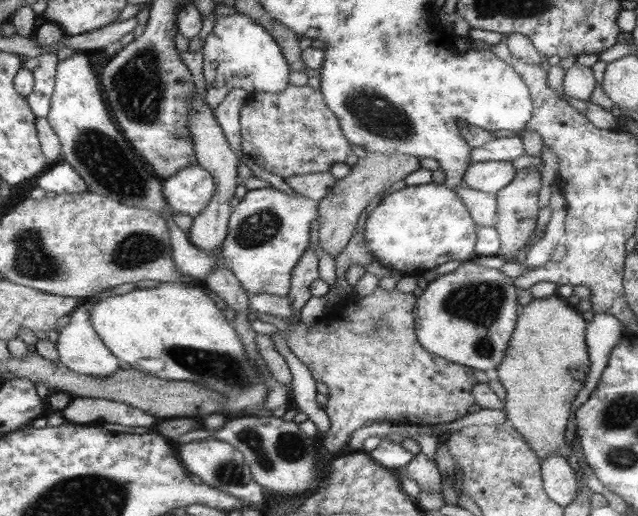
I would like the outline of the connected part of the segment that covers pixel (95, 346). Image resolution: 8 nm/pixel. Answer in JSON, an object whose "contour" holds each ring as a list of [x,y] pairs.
{"contour":[[[133,283],[115,286],[109,290],[105,290],[105,292],[99,292],[96,297],[85,299],[79,307],[73,310],[73,312],[70,312],[69,323],[58,330],[57,343],[55,344],[62,365],[72,369],[73,372],[92,377],[107,377],[116,374],[118,358],[113,356],[113,353],[109,351],[108,347],[100,340],[100,337],[97,336],[90,324],[88,311],[89,308],[92,308],[99,300],[111,296],[123,295],[132,292],[135,289],[136,287]]]}

